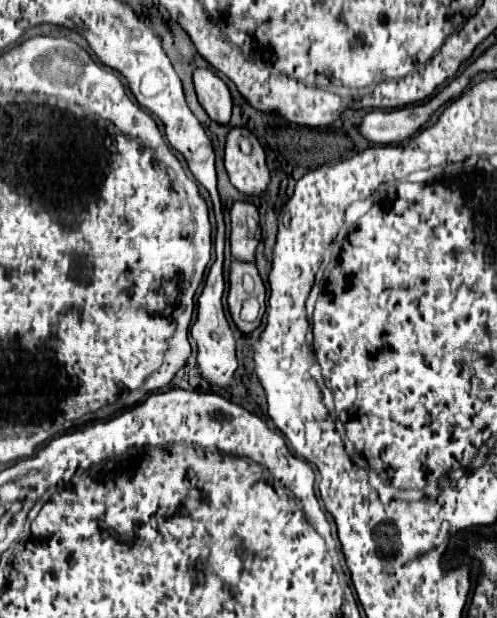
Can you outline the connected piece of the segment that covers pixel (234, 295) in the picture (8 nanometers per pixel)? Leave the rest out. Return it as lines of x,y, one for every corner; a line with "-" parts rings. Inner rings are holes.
232,261
232,267
230,267
228,309
230,309
232,321
236,323
236,327
240,329
242,335
250,335
262,323
262,315
264,315
264,283
262,283
262,279
260,279
258,269
256,269
254,263
236,263
236,261
-
248,297
256,297
262,303
260,317
254,323
246,323
246,321
240,319
242,303

